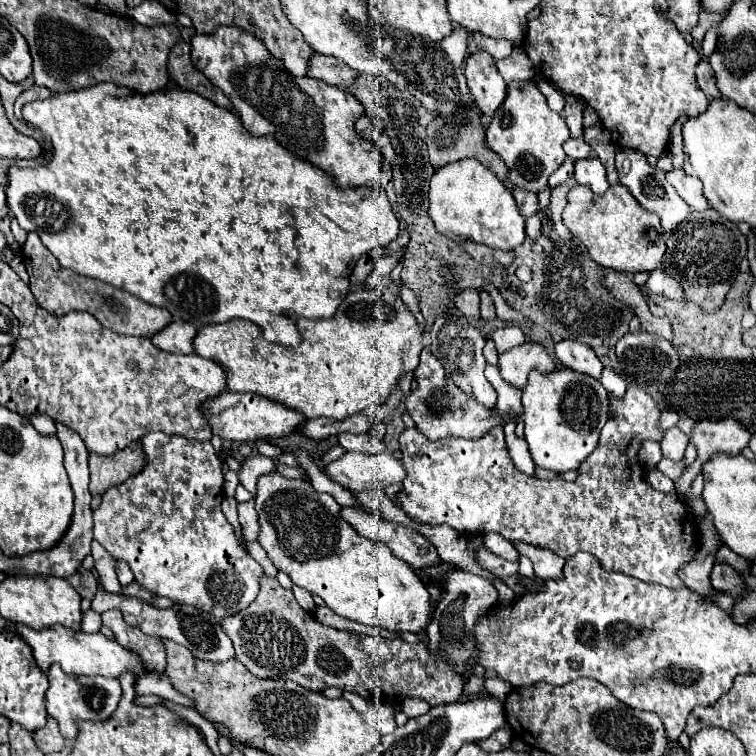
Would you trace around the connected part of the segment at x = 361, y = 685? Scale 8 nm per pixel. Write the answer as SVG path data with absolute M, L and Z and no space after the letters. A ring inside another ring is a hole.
M260 577L258 597L238 615L222 619L224 633L232 639L236 659L258 679L294 681L310 691L340 687L360 697L384 705L400 703L410 695L434 703L452 703L462 695L464 679L448 667L448 661L432 659L426 643L410 645L402 639L384 639L338 631L318 623L304 611L292 591L284 589L276 577Z

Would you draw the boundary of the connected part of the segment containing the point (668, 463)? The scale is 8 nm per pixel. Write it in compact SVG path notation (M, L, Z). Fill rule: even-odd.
M662 459L660 463L658 463L658 469L664 473L664 475L668 475L672 481L676 481L682 473L684 473L684 469L686 469L686 465L684 465L684 461L672 461L672 459Z

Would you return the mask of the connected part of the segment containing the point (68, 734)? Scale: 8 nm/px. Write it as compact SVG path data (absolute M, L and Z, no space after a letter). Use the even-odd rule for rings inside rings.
M52 665L48 669L48 679L50 679L50 689L46 693L46 709L48 715L52 715L58 725L60 733L64 739L76 739L78 735L78 721L106 721L110 715L116 711L118 701L122 697L122 687L118 679L108 679L108 677L78 677L78 675L68 675L60 669L60 665Z

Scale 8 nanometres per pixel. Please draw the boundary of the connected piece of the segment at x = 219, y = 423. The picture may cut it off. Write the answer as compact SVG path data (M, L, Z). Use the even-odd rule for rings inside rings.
M220 393L214 399L208 399L204 403L206 419L212 425L214 435L220 435L224 441L258 441L258 439L278 439L290 433L296 433L296 429L306 421L306 417L286 405L268 401L256 393Z

